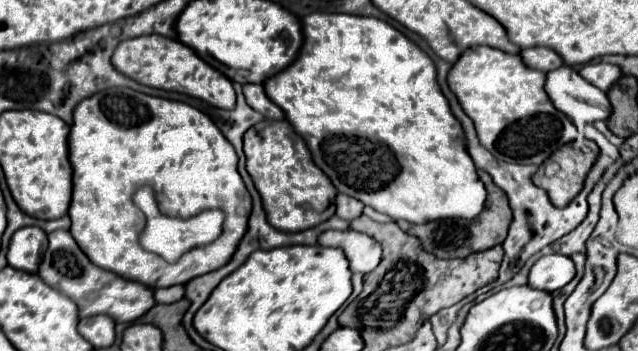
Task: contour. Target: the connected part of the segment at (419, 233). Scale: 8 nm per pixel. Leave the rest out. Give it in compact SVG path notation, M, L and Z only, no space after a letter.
M479 170L479 178L483 180L489 198L485 202L483 212L475 218L475 220L437 220L437 222L427 222L427 224L409 224L403 222L399 224L407 234L413 234L421 240L421 246L431 252L437 258L467 258L473 252L483 252L487 248L493 248L497 244L503 244L509 224L513 220L511 208L509 208L509 200L507 196L499 190L499 186L493 184L491 176L483 170Z

